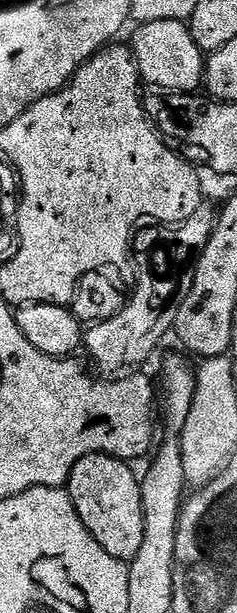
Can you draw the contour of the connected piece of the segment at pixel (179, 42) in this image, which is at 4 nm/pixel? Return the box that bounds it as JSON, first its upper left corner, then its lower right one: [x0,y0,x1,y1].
[133,19,205,93]

